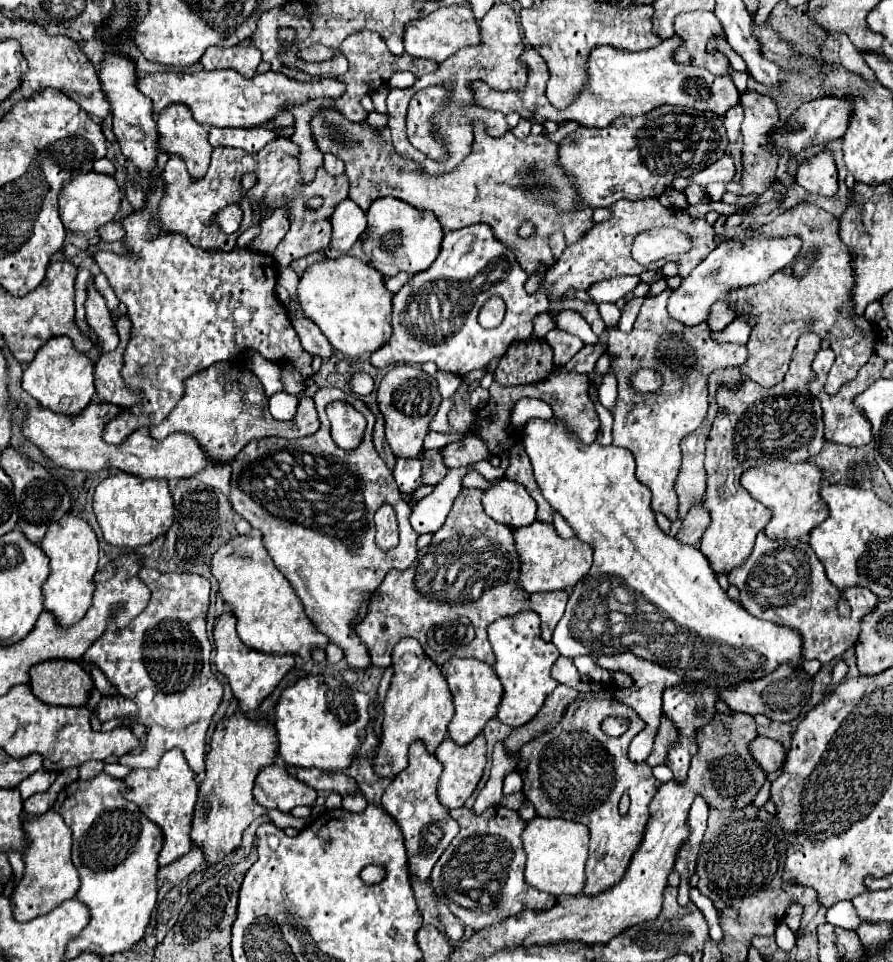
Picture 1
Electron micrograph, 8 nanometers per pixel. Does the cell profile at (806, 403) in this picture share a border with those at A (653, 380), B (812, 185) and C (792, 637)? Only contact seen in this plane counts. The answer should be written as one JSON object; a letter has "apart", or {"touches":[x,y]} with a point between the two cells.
{"A":"apart","B":"apart","C":{"touches":[707,559]}}

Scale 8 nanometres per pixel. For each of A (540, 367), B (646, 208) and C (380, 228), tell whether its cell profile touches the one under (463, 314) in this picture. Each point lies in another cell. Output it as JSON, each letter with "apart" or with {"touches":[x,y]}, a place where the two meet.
{"A":{"touches":[515,342]},"B":{"touches":[527,291]},"C":{"touches":[434,259]}}

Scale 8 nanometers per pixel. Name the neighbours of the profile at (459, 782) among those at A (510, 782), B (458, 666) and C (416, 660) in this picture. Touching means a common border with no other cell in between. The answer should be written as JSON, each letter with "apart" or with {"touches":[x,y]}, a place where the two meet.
{"A":"apart","B":{"touches":[466,743]},"C":{"touches":[438,745]}}

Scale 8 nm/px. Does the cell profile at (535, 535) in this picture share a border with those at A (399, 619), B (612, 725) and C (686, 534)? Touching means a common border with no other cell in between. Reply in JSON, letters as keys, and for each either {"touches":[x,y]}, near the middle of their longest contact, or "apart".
{"A":{"touches":[520,571]},"B":"apart","C":"apart"}

